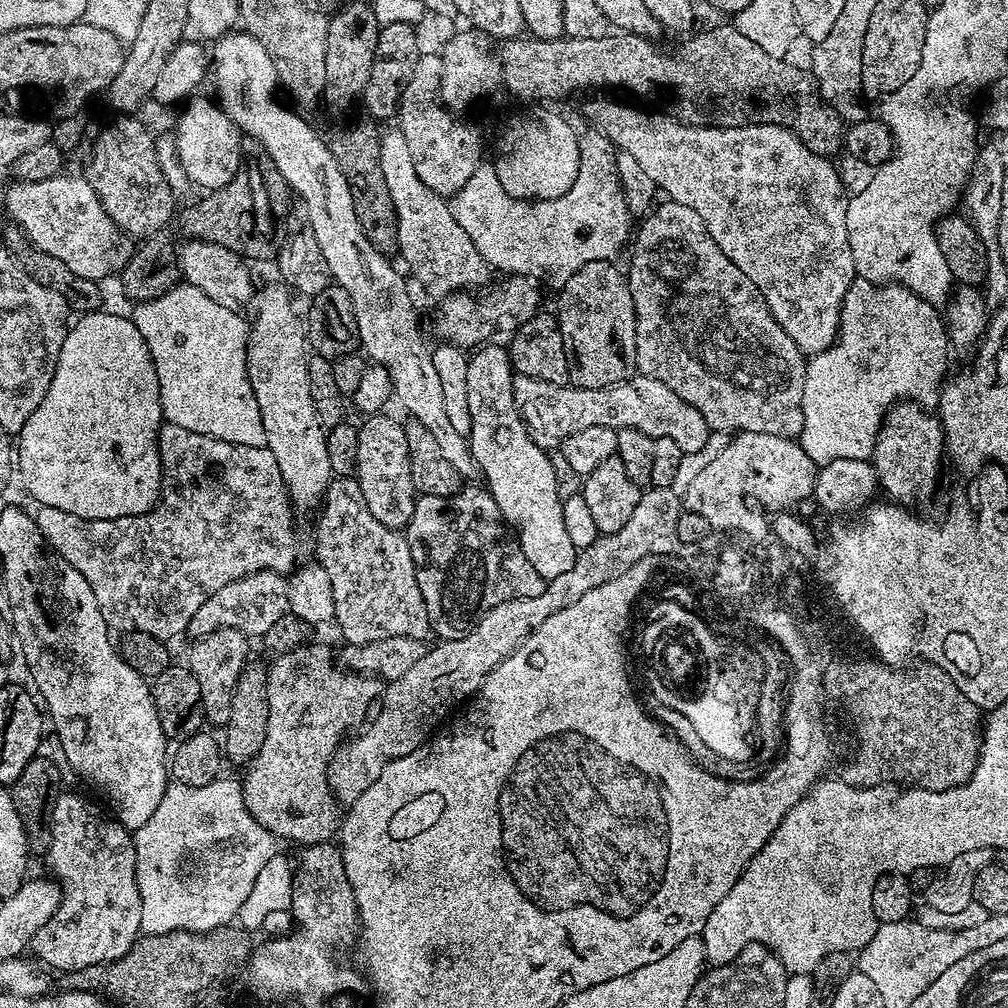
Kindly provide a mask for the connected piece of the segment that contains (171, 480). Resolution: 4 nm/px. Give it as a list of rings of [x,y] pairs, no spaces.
[[[170,423],[160,425],[158,434],[158,450],[160,451],[160,498],[156,501],[156,507],[151,508],[146,514],[141,516],[127,516],[126,518],[110,518],[109,520],[87,520],[78,518],[74,514],[66,514],[66,510],[54,510],[43,506],[35,509],[36,525],[38,530],[46,538],[46,542],[86,582],[90,582],[90,590],[94,590],[94,598],[98,598],[98,610],[102,610],[102,618],[108,624],[109,629],[117,633],[141,632],[150,634],[154,638],[165,642],[171,641],[171,636],[184,636],[188,630],[188,623],[198,614],[198,606],[210,598],[210,594],[218,594],[222,586],[230,586],[238,578],[246,578],[255,572],[270,570],[288,574],[297,567],[296,560],[296,528],[292,525],[292,515],[294,509],[292,501],[288,498],[288,491],[282,482],[282,474],[278,470],[278,462],[274,462],[274,454],[267,448],[258,446],[238,446],[230,442],[222,442],[218,438],[210,438],[206,434],[194,434],[194,430],[186,430],[182,426],[174,426]]]

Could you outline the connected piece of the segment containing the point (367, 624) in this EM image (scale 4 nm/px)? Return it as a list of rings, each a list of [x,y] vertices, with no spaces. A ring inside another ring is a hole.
[[[342,476],[333,479],[328,485],[328,491],[322,501],[322,513],[324,517],[316,524],[316,556],[315,559],[330,574],[330,586],[334,590],[334,624],[340,627],[343,638],[350,644],[366,644],[376,642],[378,639],[392,638],[394,635],[409,636],[412,639],[424,640],[430,632],[428,615],[426,614],[426,602],[422,602],[422,590],[418,590],[418,578],[414,570],[414,558],[410,558],[410,546],[407,539],[397,529],[382,526],[374,514],[370,514],[370,506],[366,506],[366,498],[362,498],[362,486],[352,476]]]

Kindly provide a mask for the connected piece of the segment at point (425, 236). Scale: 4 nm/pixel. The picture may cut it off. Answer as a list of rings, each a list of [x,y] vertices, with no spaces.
[[[392,126],[388,133],[380,136],[380,165],[390,202],[396,211],[398,256],[404,259],[403,267],[412,271],[411,279],[432,292],[444,292],[442,294],[455,294],[475,284],[486,283],[489,265],[485,264],[482,254],[478,254],[474,242],[470,242],[470,234],[458,226],[451,203],[429,190],[422,178],[414,174],[414,161],[399,127]]]

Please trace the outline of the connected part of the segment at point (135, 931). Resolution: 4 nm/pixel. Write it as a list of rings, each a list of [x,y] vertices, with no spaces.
[[[64,790],[56,797],[54,806],[52,807],[52,841],[46,853],[46,861],[48,860],[48,868],[57,884],[60,886],[60,905],[58,910],[54,910],[54,918],[50,918],[50,922],[46,922],[46,926],[42,926],[32,939],[30,952],[37,956],[35,959],[41,965],[49,964],[52,968],[57,968],[61,974],[77,972],[78,970],[86,970],[86,966],[98,966],[99,964],[112,964],[118,958],[122,958],[122,954],[126,954],[131,950],[133,944],[136,943],[141,935],[140,923],[142,922],[142,898],[138,894],[138,882],[136,881],[136,842],[133,833],[127,828],[120,825],[120,821],[115,818],[103,816],[102,813],[96,812],[96,808],[84,796],[72,792],[76,790]]]

